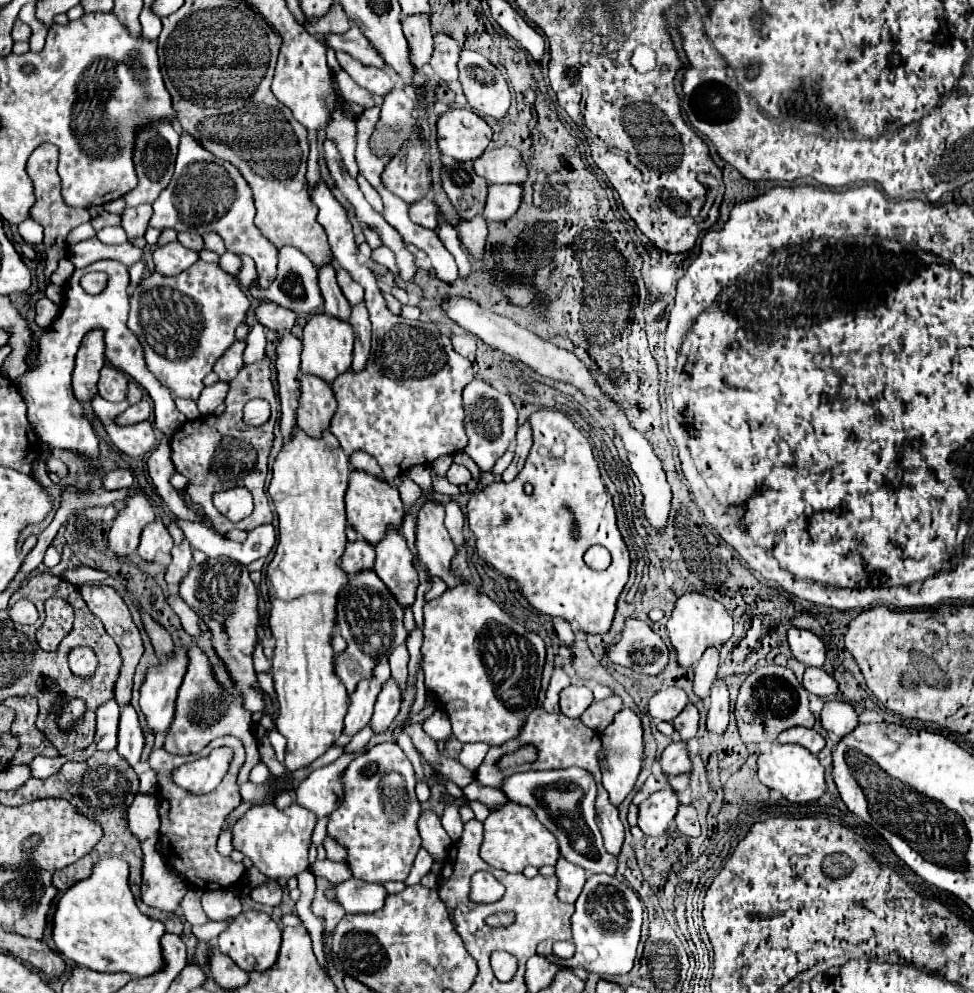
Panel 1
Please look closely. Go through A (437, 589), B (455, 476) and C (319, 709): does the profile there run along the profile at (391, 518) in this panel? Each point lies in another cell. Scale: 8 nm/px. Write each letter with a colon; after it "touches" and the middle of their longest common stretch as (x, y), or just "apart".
A: apart
B: apart
C: touches (345, 494)

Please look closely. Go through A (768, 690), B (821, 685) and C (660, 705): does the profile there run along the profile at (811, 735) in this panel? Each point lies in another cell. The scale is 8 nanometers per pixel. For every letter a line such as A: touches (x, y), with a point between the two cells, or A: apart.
A: touches (793, 727)
B: apart
C: apart

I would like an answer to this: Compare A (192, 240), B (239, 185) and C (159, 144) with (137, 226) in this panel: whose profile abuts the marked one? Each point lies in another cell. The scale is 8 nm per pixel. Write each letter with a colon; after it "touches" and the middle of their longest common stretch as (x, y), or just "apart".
A: apart
B: touches (150, 215)
C: touches (138, 205)

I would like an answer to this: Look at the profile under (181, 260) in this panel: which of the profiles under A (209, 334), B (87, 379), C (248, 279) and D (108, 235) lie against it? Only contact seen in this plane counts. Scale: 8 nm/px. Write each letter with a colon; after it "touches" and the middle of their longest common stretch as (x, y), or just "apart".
A: touches (178, 273)
B: apart
C: apart
D: apart

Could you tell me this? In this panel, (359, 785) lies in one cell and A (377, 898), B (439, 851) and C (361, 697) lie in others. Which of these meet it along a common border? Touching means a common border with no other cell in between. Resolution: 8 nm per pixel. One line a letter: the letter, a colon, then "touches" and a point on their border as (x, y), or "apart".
A: touches (365, 880)
B: touches (418, 829)
C: apart

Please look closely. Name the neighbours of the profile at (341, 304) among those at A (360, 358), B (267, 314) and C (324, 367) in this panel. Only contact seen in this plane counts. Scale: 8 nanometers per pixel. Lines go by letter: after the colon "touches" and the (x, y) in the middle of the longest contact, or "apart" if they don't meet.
A: touches (350, 314)
B: apart
C: touches (333, 317)

